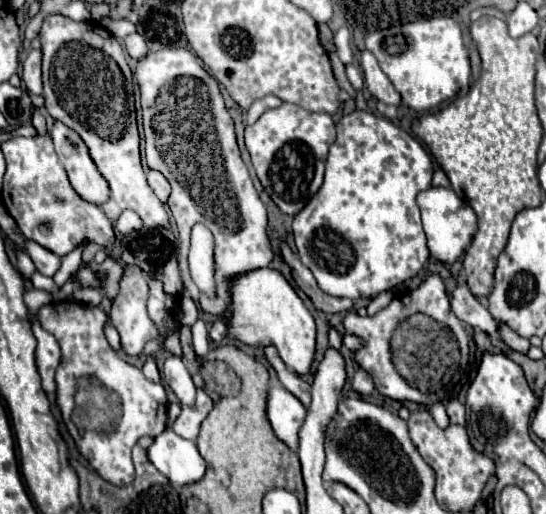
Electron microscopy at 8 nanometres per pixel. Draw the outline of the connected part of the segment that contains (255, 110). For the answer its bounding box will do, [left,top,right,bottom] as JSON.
[246,96,282,124]

